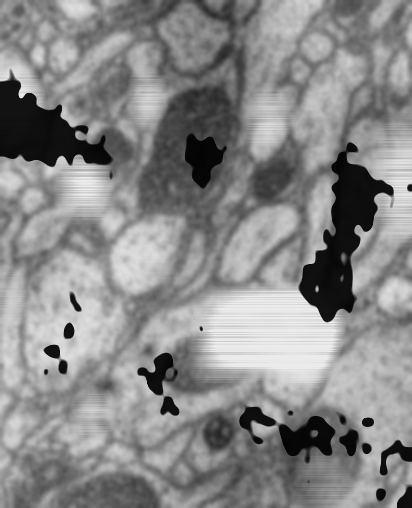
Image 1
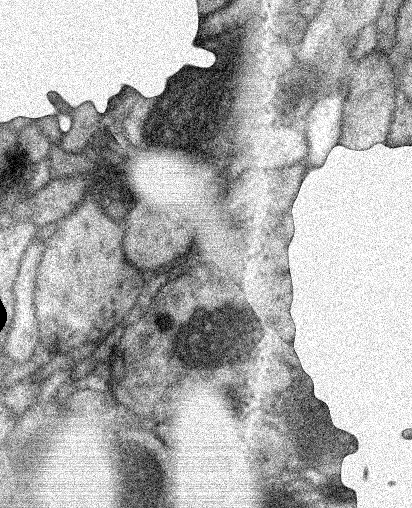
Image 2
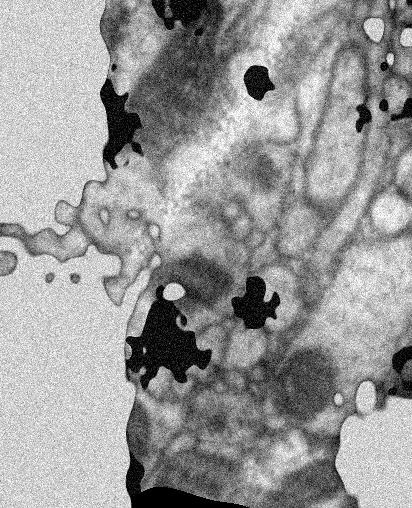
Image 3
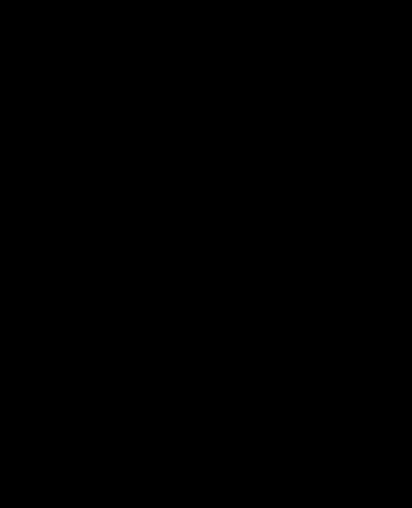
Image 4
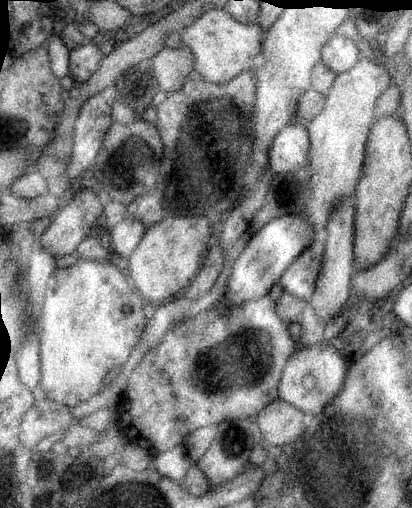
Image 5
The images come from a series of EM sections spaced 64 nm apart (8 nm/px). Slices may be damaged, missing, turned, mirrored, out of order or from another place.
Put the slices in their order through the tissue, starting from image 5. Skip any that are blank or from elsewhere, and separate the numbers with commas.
5, 1, 2, 3

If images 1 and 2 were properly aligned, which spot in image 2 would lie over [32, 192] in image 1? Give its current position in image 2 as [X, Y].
[57, 155]

